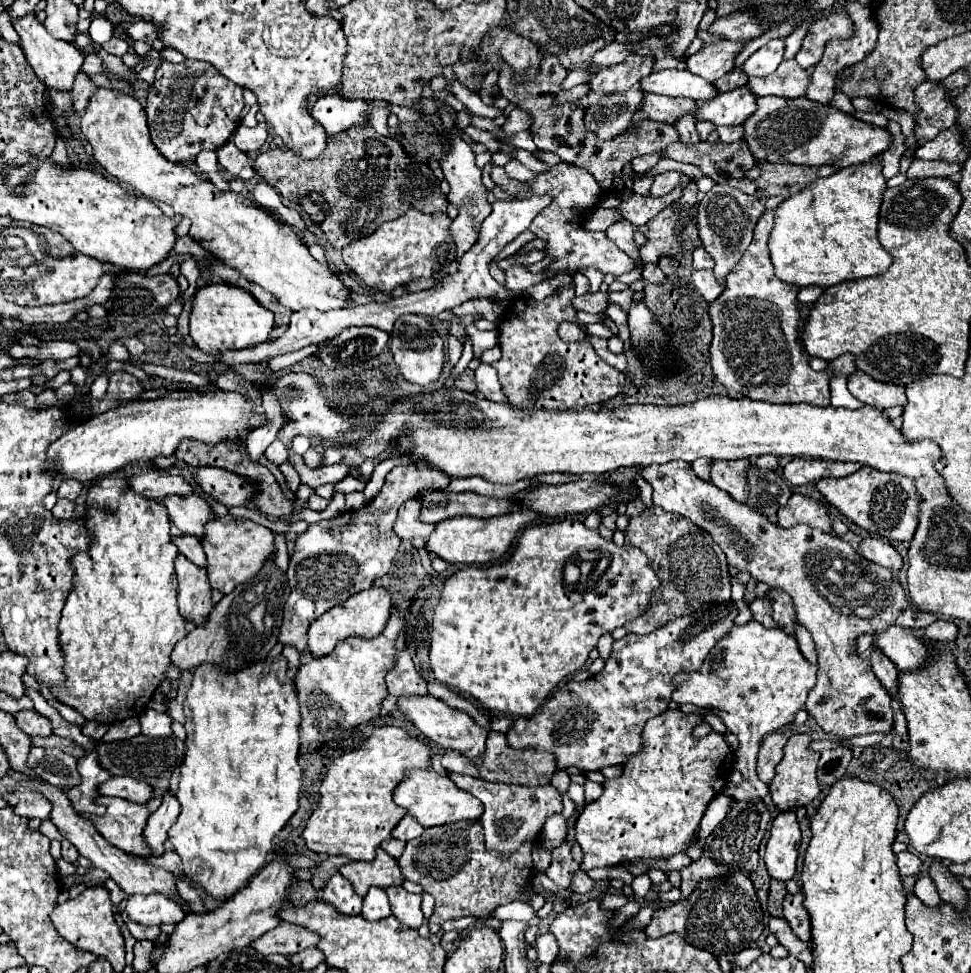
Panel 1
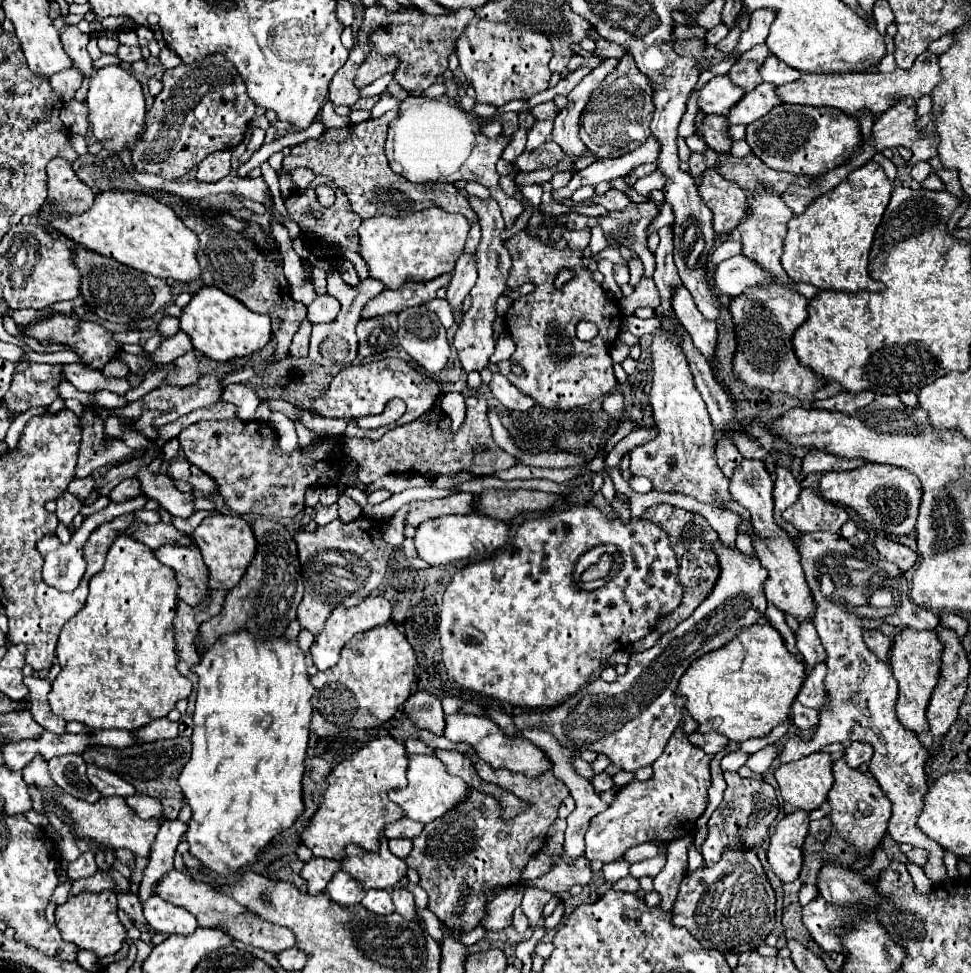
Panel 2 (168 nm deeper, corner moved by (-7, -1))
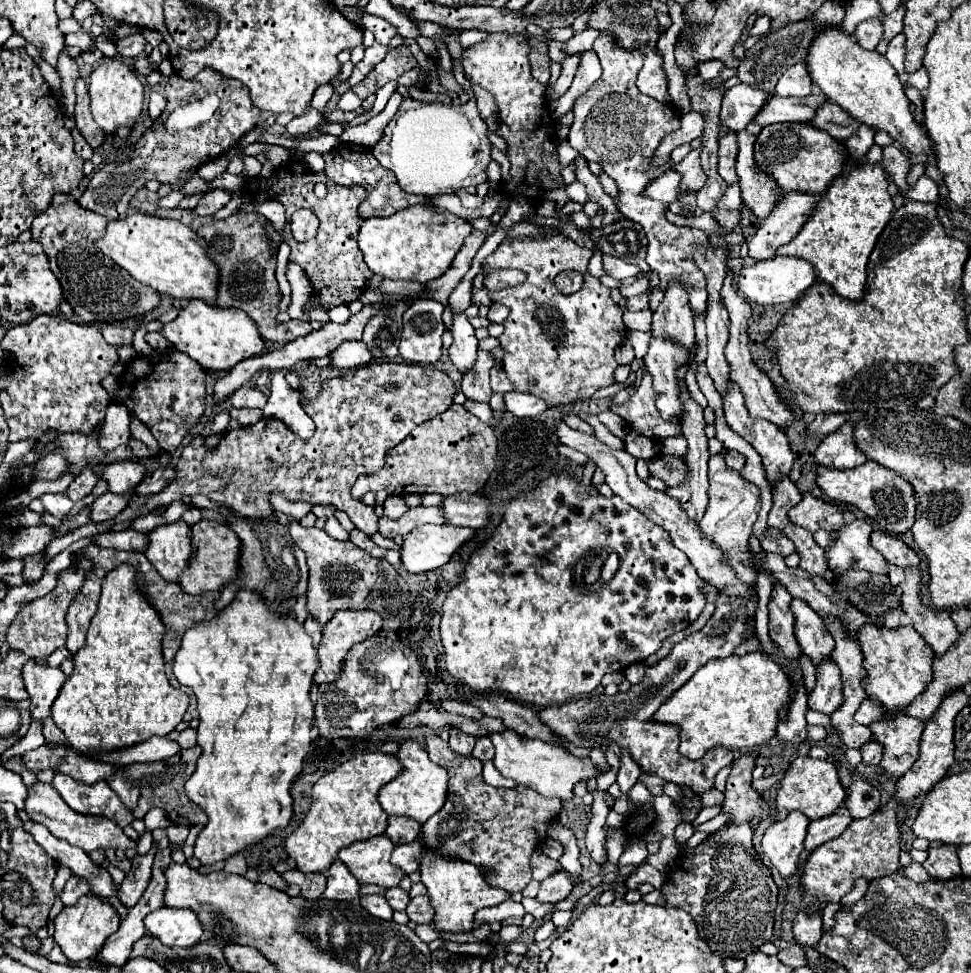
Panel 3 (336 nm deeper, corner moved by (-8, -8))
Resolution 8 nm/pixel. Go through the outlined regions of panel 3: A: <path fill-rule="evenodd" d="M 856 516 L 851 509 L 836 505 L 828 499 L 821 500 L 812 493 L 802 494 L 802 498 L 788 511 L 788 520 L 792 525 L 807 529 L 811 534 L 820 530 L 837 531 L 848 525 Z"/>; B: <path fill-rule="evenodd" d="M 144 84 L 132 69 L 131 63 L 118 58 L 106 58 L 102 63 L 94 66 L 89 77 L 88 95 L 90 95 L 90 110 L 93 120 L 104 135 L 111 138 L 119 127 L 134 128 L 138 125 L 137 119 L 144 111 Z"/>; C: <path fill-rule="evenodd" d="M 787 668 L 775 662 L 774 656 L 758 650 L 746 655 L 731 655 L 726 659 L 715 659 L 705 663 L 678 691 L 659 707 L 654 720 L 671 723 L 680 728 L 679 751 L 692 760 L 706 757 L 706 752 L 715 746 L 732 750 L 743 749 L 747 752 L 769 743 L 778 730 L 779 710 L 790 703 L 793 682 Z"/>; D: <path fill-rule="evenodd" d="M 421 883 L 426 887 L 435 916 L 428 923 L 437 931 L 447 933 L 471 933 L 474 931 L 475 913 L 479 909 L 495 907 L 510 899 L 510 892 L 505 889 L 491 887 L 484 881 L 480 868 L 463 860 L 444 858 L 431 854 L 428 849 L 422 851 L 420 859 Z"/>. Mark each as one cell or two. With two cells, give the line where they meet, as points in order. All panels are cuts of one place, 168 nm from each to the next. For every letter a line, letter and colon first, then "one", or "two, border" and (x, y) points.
A: one
B: one
C: one
D: one

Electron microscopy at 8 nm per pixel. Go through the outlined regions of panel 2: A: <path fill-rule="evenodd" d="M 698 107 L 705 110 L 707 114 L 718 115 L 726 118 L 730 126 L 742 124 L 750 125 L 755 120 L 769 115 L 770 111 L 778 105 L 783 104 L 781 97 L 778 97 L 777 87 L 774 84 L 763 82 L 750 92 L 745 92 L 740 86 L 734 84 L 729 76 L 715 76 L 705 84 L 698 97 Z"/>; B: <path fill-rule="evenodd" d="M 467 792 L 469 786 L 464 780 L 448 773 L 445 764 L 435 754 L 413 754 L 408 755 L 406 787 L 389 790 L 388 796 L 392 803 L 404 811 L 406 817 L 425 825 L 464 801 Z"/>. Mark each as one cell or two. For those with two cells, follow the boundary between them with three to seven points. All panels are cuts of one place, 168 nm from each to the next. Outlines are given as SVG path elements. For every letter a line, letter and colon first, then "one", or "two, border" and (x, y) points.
A: two, border (747, 92), (732, 107), (726, 117)
B: one

